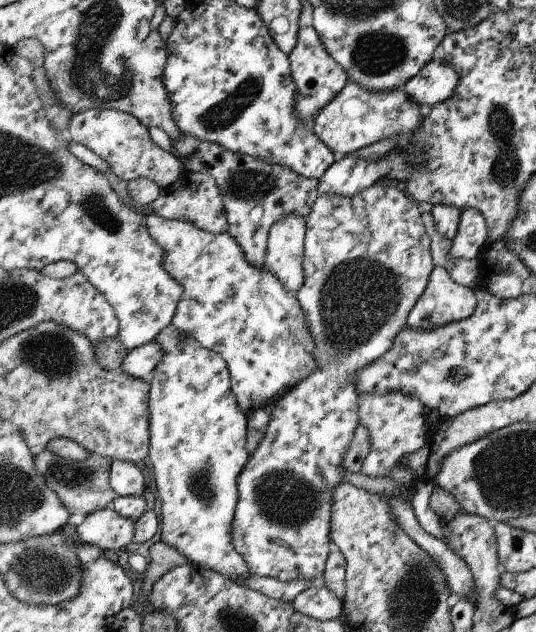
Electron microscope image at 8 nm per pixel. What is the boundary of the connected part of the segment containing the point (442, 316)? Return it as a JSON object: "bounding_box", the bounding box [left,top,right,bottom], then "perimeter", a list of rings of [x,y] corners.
{"bounding_box":[407,266,478,330],"perimeter":[[[435,266],[435,272],[431,274],[430,284],[424,290],[423,296],[416,302],[410,319],[407,321],[408,328],[414,330],[434,330],[438,326],[444,326],[448,322],[458,322],[464,318],[471,317],[478,305],[478,296],[472,287],[462,286],[451,277],[446,268]]]}

